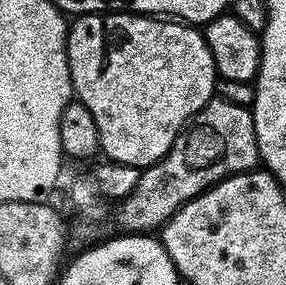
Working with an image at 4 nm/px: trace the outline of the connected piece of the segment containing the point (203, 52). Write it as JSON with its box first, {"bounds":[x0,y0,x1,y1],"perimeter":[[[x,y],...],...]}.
{"bounds":[67,16,217,168],"perimeter":[[[80,16],[67,34],[67,61],[74,95],[93,114],[102,155],[113,164],[152,168],[166,158],[184,128],[217,96],[217,73],[206,35],[198,27],[167,18]]]}

